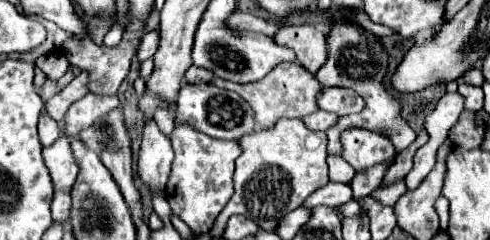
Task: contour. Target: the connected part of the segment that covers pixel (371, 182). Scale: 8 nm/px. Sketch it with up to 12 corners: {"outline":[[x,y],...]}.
{"outline":[[392,164],[356,172],[351,182],[353,199],[369,196],[380,186]]}

